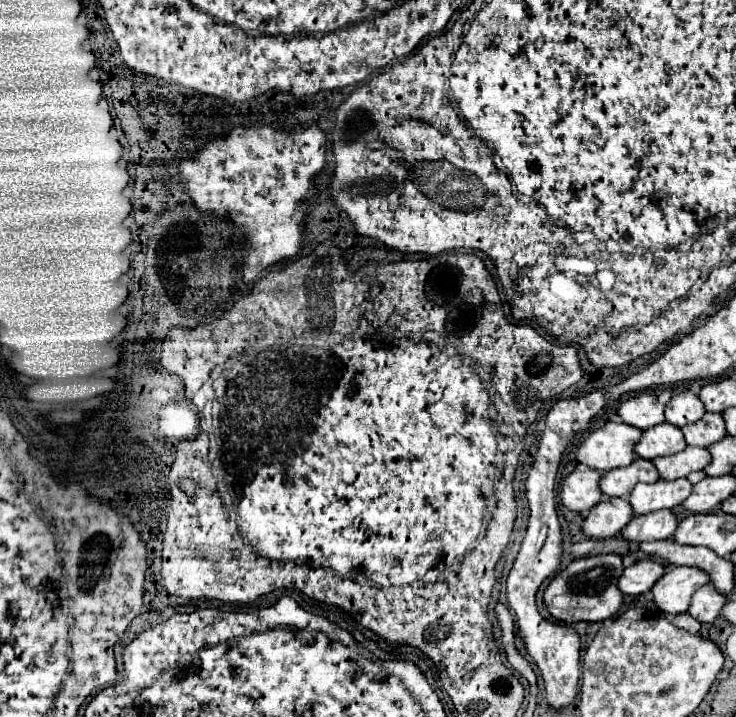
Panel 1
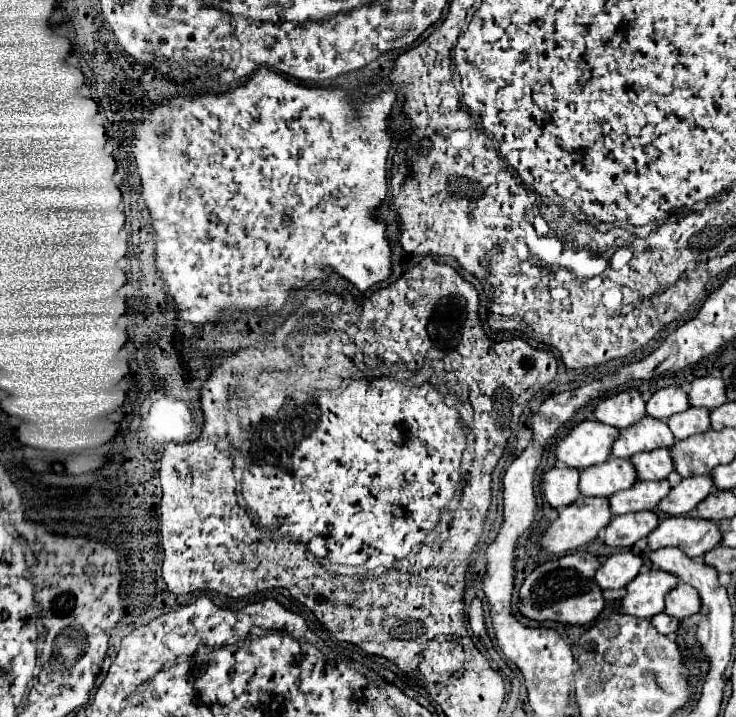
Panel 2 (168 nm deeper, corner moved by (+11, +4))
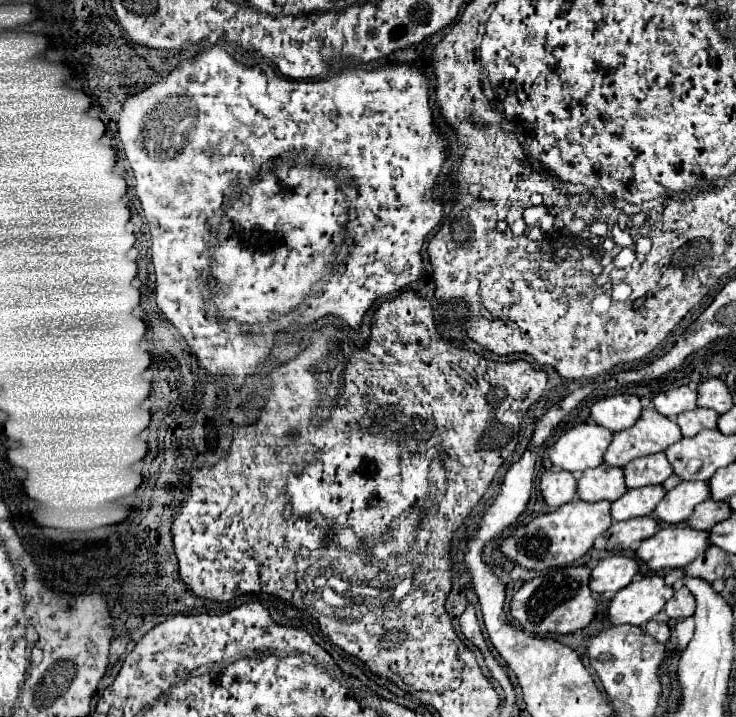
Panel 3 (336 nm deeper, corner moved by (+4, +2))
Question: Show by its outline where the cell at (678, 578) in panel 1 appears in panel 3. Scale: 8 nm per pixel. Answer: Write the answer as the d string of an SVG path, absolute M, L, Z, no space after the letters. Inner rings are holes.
M657 574L653 576L643 576L635 582L631 582L627 588L619 590L615 598L609 604L609 618L611 622L617 624L635 624L635 626L645 626L649 620L653 620L665 606L665 602L675 594L673 586L667 586L665 580Z

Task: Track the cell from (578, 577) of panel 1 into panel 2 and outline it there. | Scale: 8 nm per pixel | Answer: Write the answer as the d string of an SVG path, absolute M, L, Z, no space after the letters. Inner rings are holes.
M588 552L566 554L556 560L548 560L534 568L534 572L520 586L520 614L528 620L552 620L562 624L590 624L604 608L602 590L594 582L594 574L600 560Z

